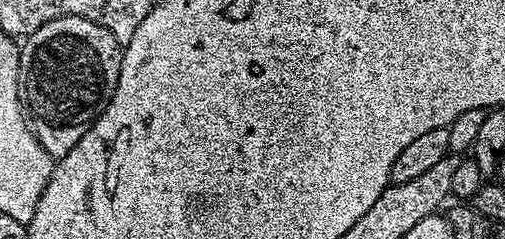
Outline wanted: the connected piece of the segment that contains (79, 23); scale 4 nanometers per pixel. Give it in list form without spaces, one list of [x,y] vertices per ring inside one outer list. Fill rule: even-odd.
[[[82,16],[55,18],[23,39],[18,64],[18,100],[30,132],[53,160],[64,158],[66,152],[86,136],[93,120],[112,99],[118,84],[121,53],[122,44],[113,34],[94,24],[94,20],[86,20]]]

